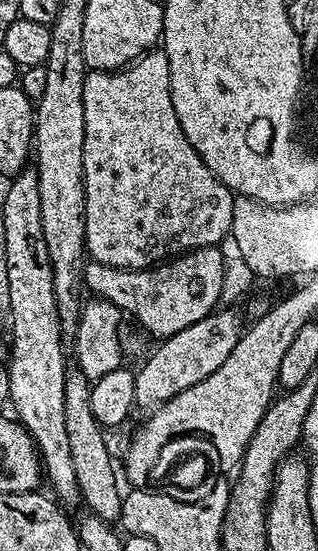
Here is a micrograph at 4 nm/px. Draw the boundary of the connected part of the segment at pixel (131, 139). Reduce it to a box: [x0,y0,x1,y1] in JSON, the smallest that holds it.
[84,49,235,271]

